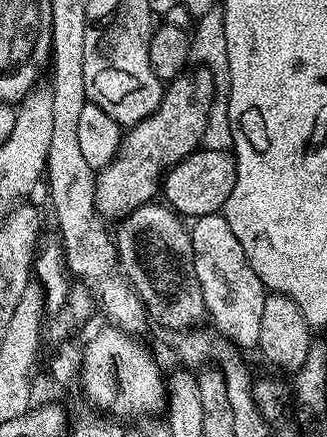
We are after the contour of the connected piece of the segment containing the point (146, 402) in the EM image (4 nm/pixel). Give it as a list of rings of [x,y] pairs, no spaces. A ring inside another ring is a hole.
[[[110,324],[104,325],[104,330],[99,330],[87,342],[87,347],[82,347],[83,364],[79,368],[79,378],[83,382],[83,390],[95,402],[103,402],[108,410],[108,415],[116,419],[131,418],[134,414],[151,416],[156,413],[155,409],[162,407],[165,402],[165,374],[159,371],[157,363],[151,359],[151,354],[135,344],[136,339],[126,330],[120,330]]]

